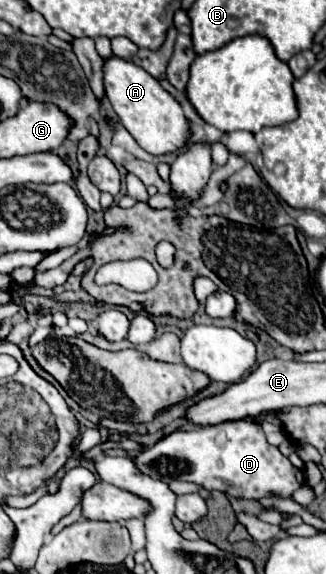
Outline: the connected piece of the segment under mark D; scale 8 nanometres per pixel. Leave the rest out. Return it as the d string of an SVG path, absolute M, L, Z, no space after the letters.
M227 421L187 433L175 431L153 447L143 449L135 457L135 465L141 473L163 483L187 481L197 483L205 491L217 489L231 497L255 501L263 497L291 499L293 491L299 489L301 473L277 447L267 443L261 425L255 421Z

